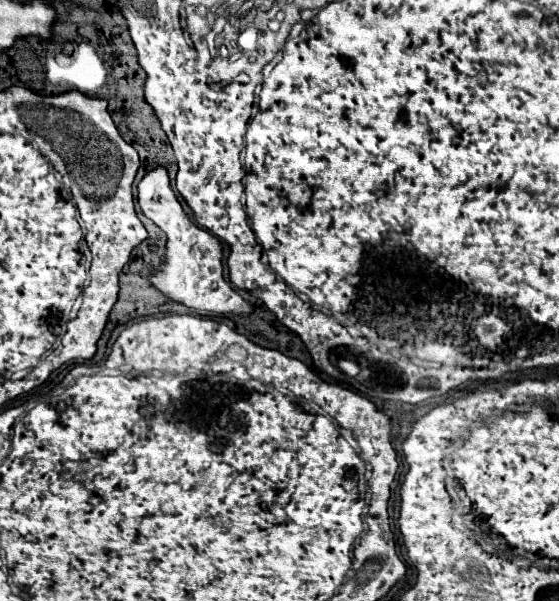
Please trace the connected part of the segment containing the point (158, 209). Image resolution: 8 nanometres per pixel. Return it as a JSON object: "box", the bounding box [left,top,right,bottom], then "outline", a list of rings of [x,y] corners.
{"box":[139,168,253,316],"outline":[[[155,168],[147,172],[147,176],[139,182],[139,206],[147,218],[151,218],[167,236],[165,256],[159,266],[151,266],[149,282],[161,294],[179,302],[187,308],[199,312],[213,312],[213,314],[235,314],[235,316],[249,316],[253,306],[243,300],[231,284],[223,278],[223,246],[221,242],[207,230],[201,230],[191,218],[183,212],[183,206],[175,198],[169,176],[165,168]]]}

